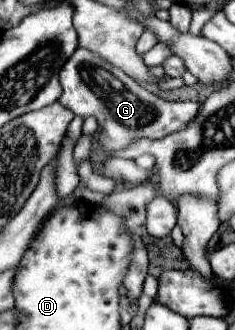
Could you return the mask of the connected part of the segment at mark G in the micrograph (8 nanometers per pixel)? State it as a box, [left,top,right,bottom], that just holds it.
[59,48,199,158]

